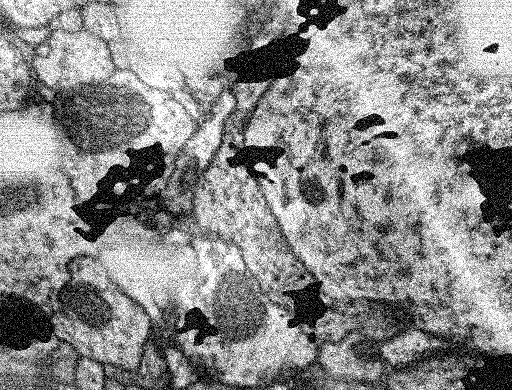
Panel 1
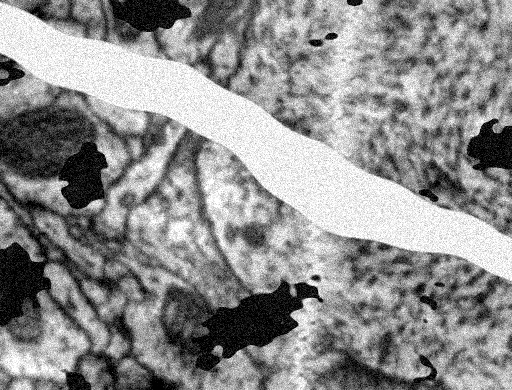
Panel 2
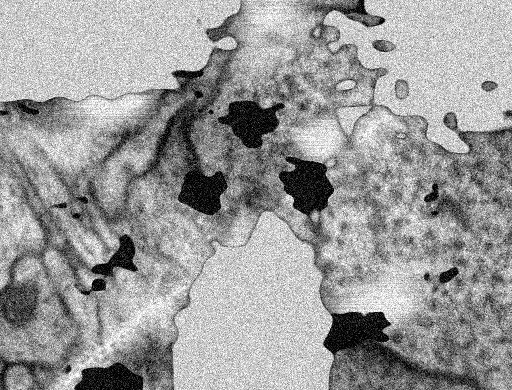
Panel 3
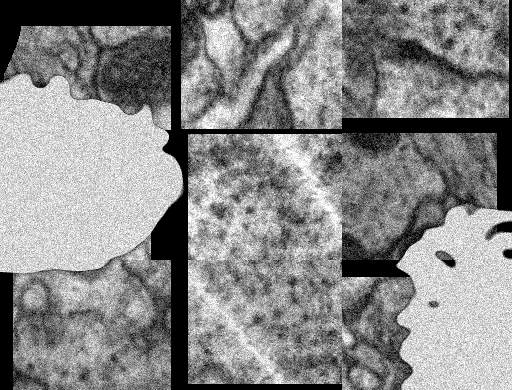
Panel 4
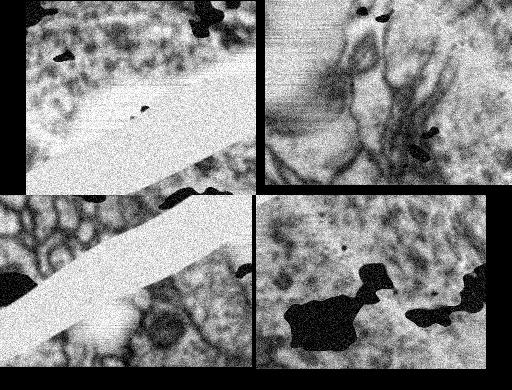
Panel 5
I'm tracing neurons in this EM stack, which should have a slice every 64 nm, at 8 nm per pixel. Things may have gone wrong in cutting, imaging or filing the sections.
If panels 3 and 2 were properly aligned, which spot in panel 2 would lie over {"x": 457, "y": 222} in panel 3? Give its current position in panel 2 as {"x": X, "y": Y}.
{"x": 465, "y": 199}

